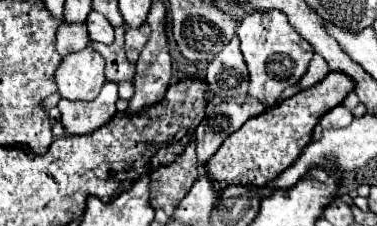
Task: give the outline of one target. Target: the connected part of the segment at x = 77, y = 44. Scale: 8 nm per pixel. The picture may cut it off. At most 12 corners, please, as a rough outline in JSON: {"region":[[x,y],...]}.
{"region":[[63,23],[57,51],[65,57],[91,43],[85,23]]}

